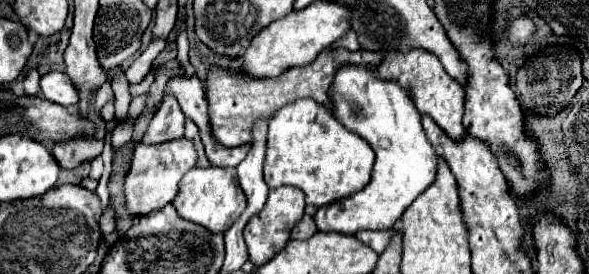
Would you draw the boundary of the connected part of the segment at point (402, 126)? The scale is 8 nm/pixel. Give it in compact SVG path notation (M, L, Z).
M340 64L328 94L332 96L330 102L336 120L346 130L364 138L376 152L376 160L372 178L360 192L318 208L314 214L316 226L320 232L340 234L354 234L356 230L388 230L436 176L436 152L422 130L420 112L416 112L408 90L394 80L376 78L374 70L368 70L368 66Z

